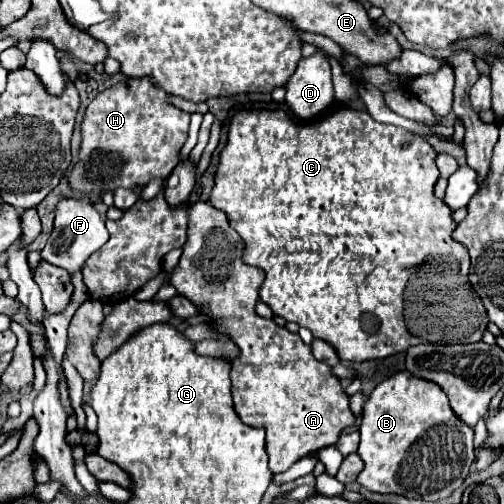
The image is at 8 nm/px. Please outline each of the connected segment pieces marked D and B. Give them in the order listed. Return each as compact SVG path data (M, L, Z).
M319 49L311 57L301 59L285 87L285 101L297 117L313 119L321 115L335 101L331 85L331 63L325 51Z
M397 371L381 381L365 401L361 413L359 455L365 463L357 483L377 493L397 493L411 499L439 501L457 491L469 477L473 455L473 427L467 427L449 405L441 387Z

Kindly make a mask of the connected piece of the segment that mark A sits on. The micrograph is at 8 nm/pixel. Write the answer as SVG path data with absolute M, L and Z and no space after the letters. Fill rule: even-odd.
M205 201L193 203L189 207L189 239L183 247L179 265L171 273L171 285L177 289L177 293L203 307L203 313L213 319L213 325L239 345L241 355L237 361L231 361L231 393L235 411L243 423L263 427L267 431L269 469L273 473L283 473L301 457L335 445L341 431L355 423L355 415L349 409L349 395L343 391L339 377L333 375L333 369L327 363L317 361L311 355L311 347L305 345L299 335L289 333L285 327L279 327L277 323L255 313L261 283L263 271L243 263L243 241L235 231L231 231L227 215Z

